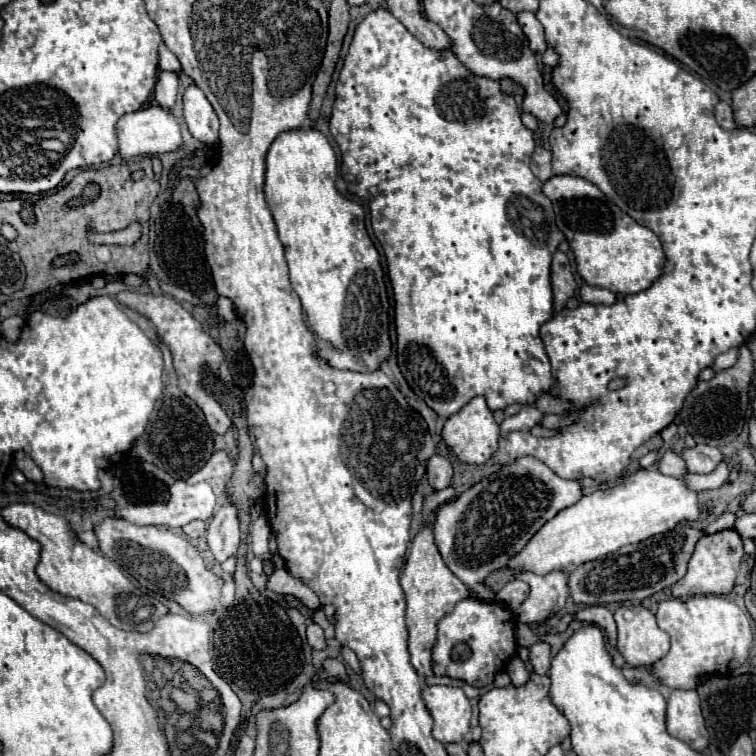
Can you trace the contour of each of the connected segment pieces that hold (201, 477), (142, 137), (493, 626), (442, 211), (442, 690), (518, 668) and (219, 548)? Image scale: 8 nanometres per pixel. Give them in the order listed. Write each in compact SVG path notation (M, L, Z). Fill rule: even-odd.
M218 450L212 454L208 464L200 468L196 474L192 474L186 482L196 484L196 482L208 482L216 494L222 494L228 480L232 474L232 462L224 450Z
M148 106L148 108L122 116L116 122L116 136L118 136L118 154L126 160L136 158L136 156L176 152L182 146L182 134L180 134L178 120L174 118L172 112L168 112L160 106Z
M466 598L456 604L456 608L444 616L438 624L438 640L432 654L432 666L436 676L448 676L464 680L476 688L482 688L494 680L494 674L504 666L508 656L516 654L514 636L514 614L500 602L480 602L476 598ZM512 632L512 646L510 646Z
M378 8L374 12L370 12L362 22L360 26L356 28L356 34L354 34L354 40L350 44L350 52L344 60L344 68L340 72L340 78L338 78L338 84L336 84L336 100L334 100L334 108L332 108L332 116L330 116L330 134L334 136L340 152L342 152L342 166L340 166L340 172L342 172L342 178L346 180L348 184L348 190L356 196L362 196L368 206L370 206L370 218L372 218L372 228L374 228L374 234L376 238L380 240L380 244L384 244L384 254L386 254L386 262L388 262L388 272L390 272L390 280L392 280L392 290L394 290L394 300L396 300L396 334L398 334L398 364L400 364L400 370L404 374L404 378L408 380L410 388L416 392L416 396L420 396L436 414L448 418L452 414L456 414L460 408L464 408L474 396L484 396L488 400L488 408L492 412L496 410L504 410L506 406L518 402L518 404L528 404L528 406L534 406L534 402L542 396L542 394L548 394L550 388L552 388L552 372L550 372L550 362L548 362L548 356L546 356L546 350L544 350L544 344L542 344L542 338L538 334L540 326L544 322L548 322L552 318L552 312L554 312L554 306L552 306L552 284L550 284L550 262L552 262L552 256L558 248L558 244L562 242L564 234L556 228L556 220L554 220L554 212L552 212L552 202L544 196L542 192L542 182L532 174L530 170L530 158L532 158L532 152L536 148L534 144L534 134L522 124L520 120L520 112L518 112L518 106L514 102L512 96L504 94L500 90L500 84L496 80L490 80L490 78L482 78L482 76L474 76L464 64L460 64L460 60L456 60L456 56L452 54L446 54L446 56L440 56L438 52L426 48L418 38L414 38L386 8Z
M424 686L422 700L434 714L434 738L448 742L462 742L470 730L470 700L458 686Z
M514 656L514 658L510 660L508 670L510 670L510 676L512 676L512 684L514 684L514 686L520 686L520 684L526 684L526 682L528 682L530 670L528 670L528 666L526 666L518 656Z
M224 502L222 508L214 514L208 524L206 540L216 562L224 562L236 554L240 542L240 522L238 512L230 502Z

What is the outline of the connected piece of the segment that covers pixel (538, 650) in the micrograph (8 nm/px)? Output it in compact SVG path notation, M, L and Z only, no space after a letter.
M536 642L536 644L530 646L530 664L532 664L534 672L548 674L550 660L552 660L552 654L550 654L548 642Z

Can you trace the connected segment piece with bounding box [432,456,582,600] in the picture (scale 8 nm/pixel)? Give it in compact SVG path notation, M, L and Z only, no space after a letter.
M522 456L512 464L502 466L496 474L482 478L456 500L442 504L432 522L434 544L452 574L474 590L476 598L490 600L494 594L482 586L484 578L500 570L514 554L518 554L542 524L554 518L560 510L576 504L580 498L580 480L564 480L534 456Z

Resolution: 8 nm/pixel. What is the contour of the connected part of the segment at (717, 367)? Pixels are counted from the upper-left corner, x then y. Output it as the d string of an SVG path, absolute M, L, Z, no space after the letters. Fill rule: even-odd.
M730 348L728 352L720 354L720 356L714 360L714 364L712 364L712 370L714 370L714 372L726 370L726 368L730 368L730 366L732 366L736 360L738 360L738 350L736 350L736 348Z

